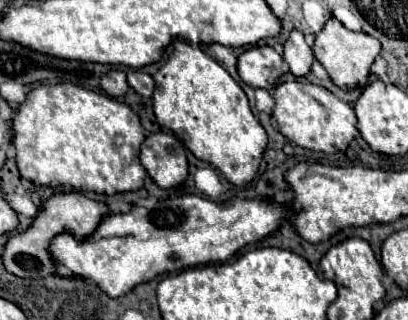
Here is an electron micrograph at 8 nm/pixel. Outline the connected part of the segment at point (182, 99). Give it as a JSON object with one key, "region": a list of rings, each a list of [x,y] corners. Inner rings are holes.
{"region":[[[173,41],[173,55],[153,79],[157,123],[171,129],[197,159],[217,167],[229,183],[247,185],[261,163],[267,133],[251,113],[247,95],[233,77],[198,45]]]}

